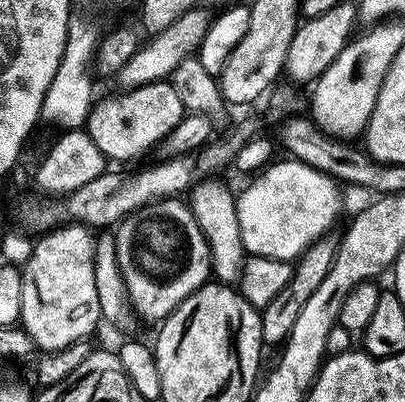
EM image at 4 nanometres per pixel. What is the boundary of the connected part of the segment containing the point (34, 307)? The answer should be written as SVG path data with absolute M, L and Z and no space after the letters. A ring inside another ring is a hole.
M65 224L60 228L46 233L45 238L33 250L33 255L29 258L29 263L23 266L23 312L21 313L20 325L29 333L34 347L41 352L56 352L71 348L77 343L84 343L89 340L97 330L97 325L102 325L101 305L99 304L99 288L95 286L95 264L97 263L97 243L98 239L93 238L94 231L88 226L80 224Z

